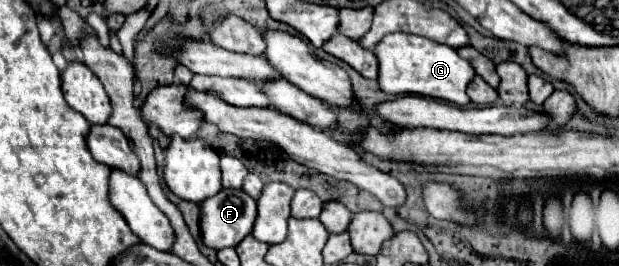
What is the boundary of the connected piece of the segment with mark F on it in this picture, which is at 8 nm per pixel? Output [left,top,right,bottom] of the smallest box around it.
[200,188,256,250]

